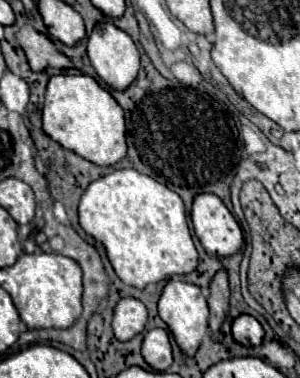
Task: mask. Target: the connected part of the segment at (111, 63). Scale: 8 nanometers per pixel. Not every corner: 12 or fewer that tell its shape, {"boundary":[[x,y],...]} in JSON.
{"boundary":[[112,23],[94,27],[88,57],[124,91],[140,69],[134,41]]}

